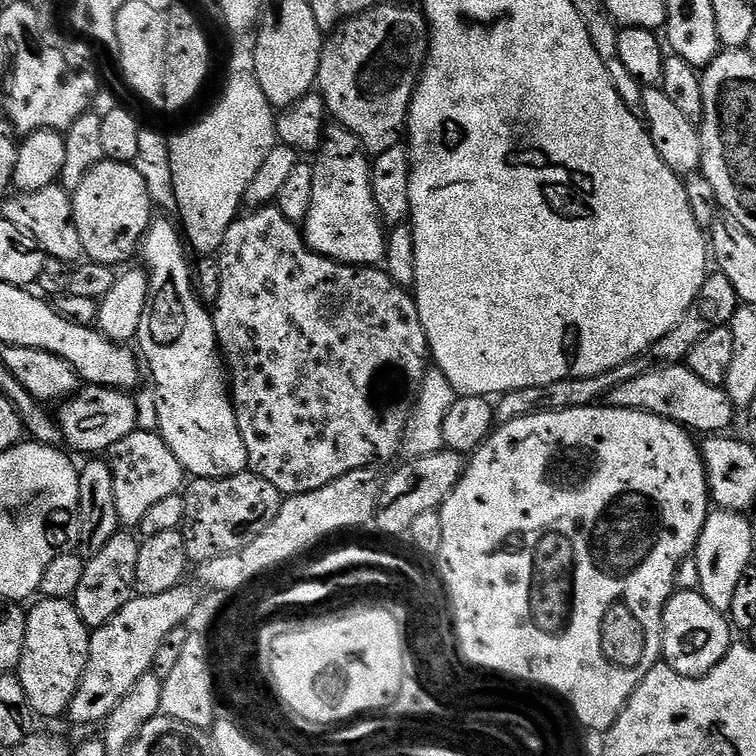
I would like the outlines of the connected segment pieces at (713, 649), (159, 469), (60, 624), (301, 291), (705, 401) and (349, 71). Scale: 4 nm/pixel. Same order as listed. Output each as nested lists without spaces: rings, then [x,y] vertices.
[[[673,592],[664,611],[664,633],[662,634],[662,660],[683,676],[705,676],[734,643],[734,629],[725,613],[714,610],[710,602],[698,592]]]
[[[137,430],[126,434],[126,438],[121,438],[119,442],[114,442],[114,446],[108,448],[106,459],[110,466],[110,474],[114,474],[114,506],[125,529],[139,529],[150,506],[162,502],[162,498],[177,495],[185,487],[186,473],[182,462],[174,458],[174,450],[166,446],[159,431]]]
[[[40,598],[31,607],[27,609],[26,642],[22,646],[18,669],[22,690],[26,690],[26,698],[37,717],[63,717],[86,670],[92,641],[90,629],[82,622],[82,618],[78,618],[78,610],[72,600]]]
[[[275,206],[253,208],[237,216],[230,230],[226,230],[218,259],[222,270],[222,290],[218,290],[212,321],[216,327],[220,355],[230,377],[234,414],[248,455],[247,471],[258,478],[266,478],[270,486],[274,486],[285,497],[290,497],[310,494],[310,490],[322,490],[322,486],[342,478],[342,474],[372,468],[379,460],[390,459],[402,448],[416,401],[420,399],[420,387],[426,383],[427,376],[424,375],[430,369],[428,339],[418,318],[415,295],[409,289],[399,288],[388,277],[387,271],[379,267],[339,264],[336,260],[318,254],[304,241],[303,231]]]
[[[666,364],[663,368],[649,367],[642,374],[638,374],[638,378],[630,378],[630,382],[614,386],[614,390],[608,392],[606,400],[613,408],[658,414],[696,434],[727,433],[732,419],[738,416],[737,409],[732,407],[728,393],[723,387],[702,382],[702,378],[698,378],[698,374],[694,374],[684,364]]]
[[[380,2],[369,12],[347,20],[324,41],[316,82],[328,107],[328,115],[335,123],[354,133],[360,139],[361,148],[373,157],[401,143],[405,135],[414,90],[428,61],[429,39],[428,20],[419,7],[403,8],[398,2]]]

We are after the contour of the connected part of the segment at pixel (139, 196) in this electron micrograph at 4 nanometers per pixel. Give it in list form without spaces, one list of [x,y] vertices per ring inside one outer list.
[[[105,158],[101,164],[90,170],[90,174],[86,174],[82,186],[78,186],[78,190],[72,193],[74,226],[78,226],[78,238],[82,242],[84,256],[94,264],[127,265],[129,263],[127,260],[135,252],[137,255],[141,251],[144,236],[148,233],[148,227],[154,219],[152,208],[154,209],[154,201],[146,186],[146,178],[142,178],[135,163],[123,164],[117,160]]]

